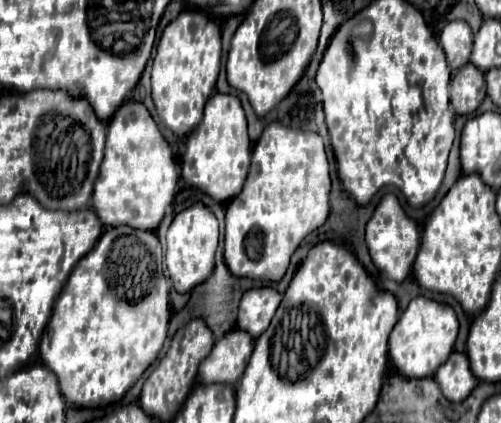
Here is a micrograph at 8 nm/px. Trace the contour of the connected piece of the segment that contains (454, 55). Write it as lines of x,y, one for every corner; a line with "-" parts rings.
452,20
440,32
440,46
446,54
448,66
452,70
460,70
460,66
468,64
472,52
472,30
466,22

